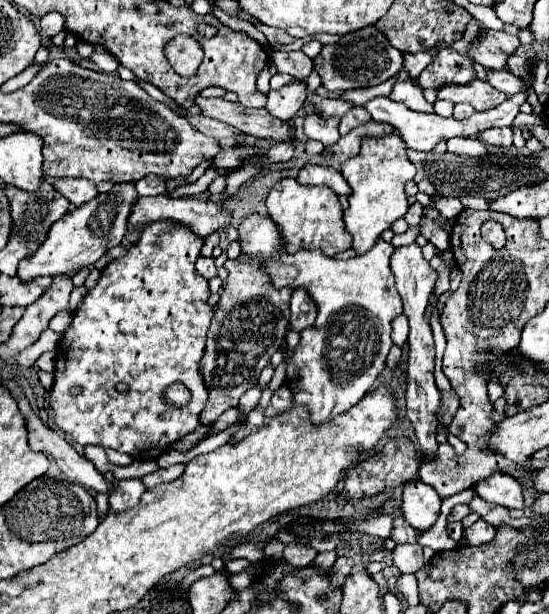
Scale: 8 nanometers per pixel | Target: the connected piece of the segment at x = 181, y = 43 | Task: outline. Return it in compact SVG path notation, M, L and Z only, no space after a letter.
M176 36L165 47L165 54L175 72L182 77L192 77L202 62L202 48L192 36Z

